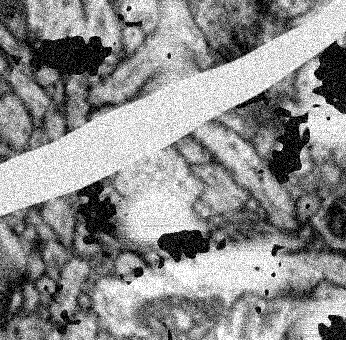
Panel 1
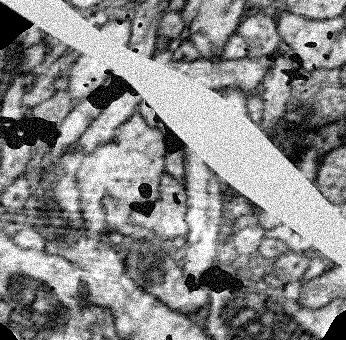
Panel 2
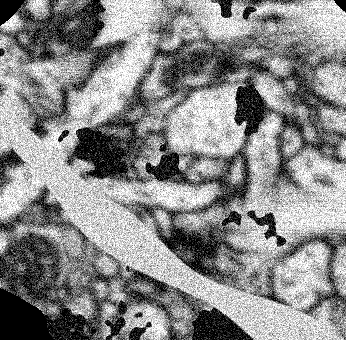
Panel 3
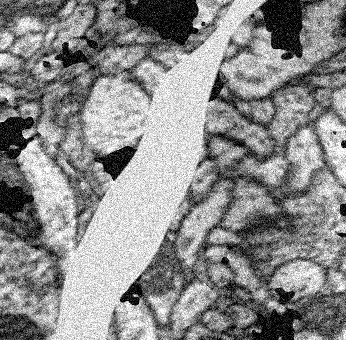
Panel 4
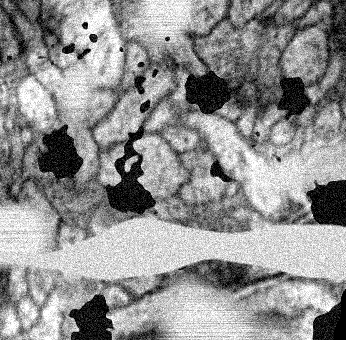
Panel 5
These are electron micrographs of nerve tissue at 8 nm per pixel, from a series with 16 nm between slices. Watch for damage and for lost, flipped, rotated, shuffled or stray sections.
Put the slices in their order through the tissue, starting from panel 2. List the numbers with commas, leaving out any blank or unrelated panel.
2, 1, 3, 5, 4

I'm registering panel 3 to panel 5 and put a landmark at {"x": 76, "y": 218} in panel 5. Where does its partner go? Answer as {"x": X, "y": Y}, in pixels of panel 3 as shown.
{"x": 231, "y": 47}

